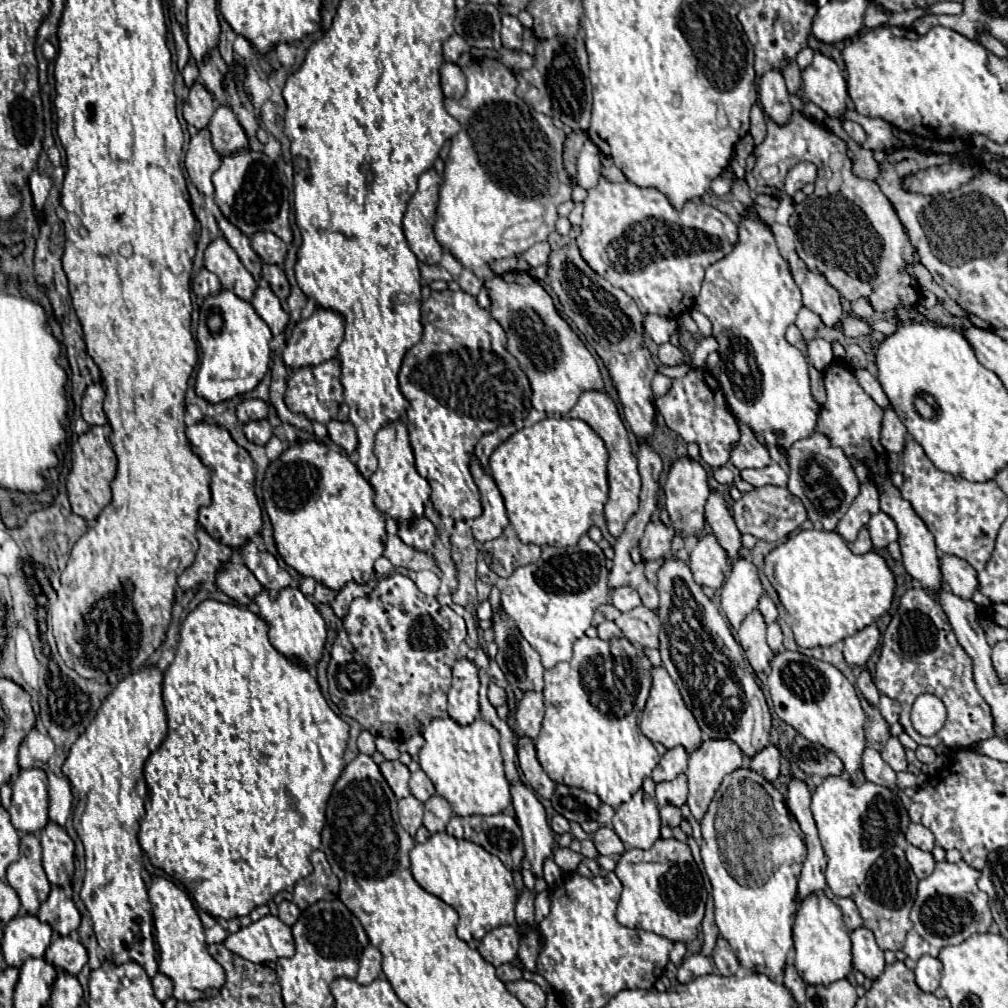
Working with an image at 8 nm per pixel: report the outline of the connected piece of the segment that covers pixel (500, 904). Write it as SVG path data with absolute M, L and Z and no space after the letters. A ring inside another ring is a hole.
M434 833L426 843L414 845L410 861L418 885L458 911L460 919L456 931L466 943L472 945L472 941L480 941L488 931L516 923L514 907L518 891L512 873L496 855L484 851L484 847L466 839L456 839L448 833Z

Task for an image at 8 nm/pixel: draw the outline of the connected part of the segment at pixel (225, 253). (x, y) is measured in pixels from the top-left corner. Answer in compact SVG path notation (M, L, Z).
M220 235L216 237L204 251L204 267L218 275L224 289L234 291L242 299L252 299L252 293L256 289L254 277L248 273L248 269L238 259L236 251L228 245L228 241Z

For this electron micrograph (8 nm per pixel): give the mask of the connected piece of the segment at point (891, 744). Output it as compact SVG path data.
M890 737L888 743L882 749L882 759L894 769L894 771L906 771L906 749L898 741L898 737Z

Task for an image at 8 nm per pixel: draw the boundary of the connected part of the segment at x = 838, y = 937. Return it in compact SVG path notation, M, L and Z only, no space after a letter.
M816 891L816 895L808 895L808 899L800 903L792 933L796 949L794 967L806 983L828 985L848 975L848 971L852 969L852 943L848 937L848 929L844 927L840 909L832 903L826 891Z

